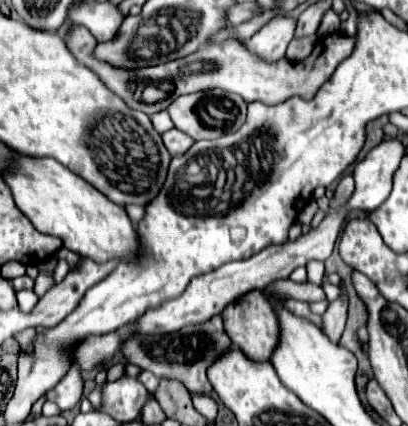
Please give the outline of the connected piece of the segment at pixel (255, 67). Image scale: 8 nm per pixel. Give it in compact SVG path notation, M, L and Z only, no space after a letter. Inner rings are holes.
M83 26L73 28L67 36L67 48L71 50L71 54L75 56L77 62L81 62L83 66L89 66L127 106L151 116L155 112L165 110L181 94L193 94L193 92L203 92L203 90L213 90L213 88L221 88L221 90L239 94L247 102L259 100L265 104L279 104L291 96L301 96L301 98L311 100L317 94L317 90L333 76L339 62L349 56L349 50L353 50L355 40L343 32L335 32L335 34L321 38L317 42L317 46L313 48L313 52L305 60L289 62L287 58L283 58L283 60L271 64L271 62L263 62L261 58L255 58L255 54L243 50L241 42L227 38L223 42L209 42L185 58L177 58L177 60L171 60L165 64L145 66L145 68L137 68L137 70L115 68L107 62L97 60L93 56L95 46L97 46L97 40ZM147 86L163 86L163 92L167 92L165 98L155 104L143 102L141 94Z

